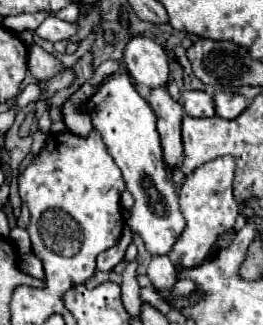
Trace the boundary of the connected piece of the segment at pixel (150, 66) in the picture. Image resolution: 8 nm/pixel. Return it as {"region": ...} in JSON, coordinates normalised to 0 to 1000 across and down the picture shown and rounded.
{"region":[[[510,114],[471,157],[471,194],[487,206],[494,237],[563,274],[631,268],[646,249],[639,175],[624,151],[563,120],[563,114]]]}

